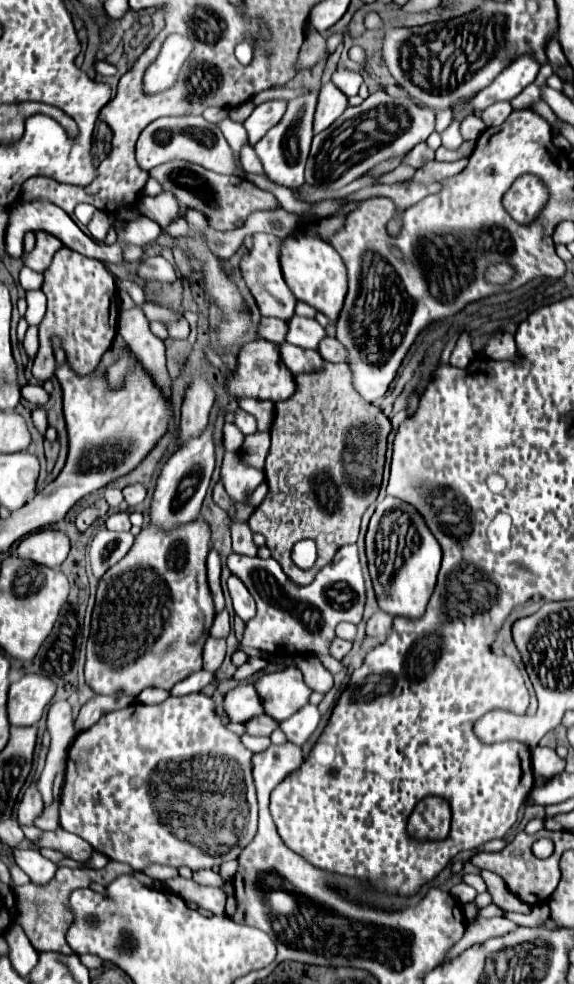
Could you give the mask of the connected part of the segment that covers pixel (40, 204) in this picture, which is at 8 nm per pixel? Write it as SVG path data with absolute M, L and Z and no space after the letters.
M34 201L34 203L18 203L10 209L10 223L8 223L8 229L6 229L6 249L8 249L8 255L12 259L18 259L20 257L20 243L24 239L24 235L28 231L46 231L54 237L58 237L68 249L74 249L76 253L84 255L84 257L92 257L92 259L100 259L104 261L106 259L106 253L104 253L104 245L96 243L92 237L88 237L72 219L68 213L64 213L60 207L56 205L50 205L46 201Z

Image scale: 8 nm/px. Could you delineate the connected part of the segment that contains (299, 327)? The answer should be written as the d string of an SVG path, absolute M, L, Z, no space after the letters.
M298 315L290 319L290 333L286 335L288 343L298 345L302 349L318 349L324 337L326 337L326 331L316 319L306 319Z

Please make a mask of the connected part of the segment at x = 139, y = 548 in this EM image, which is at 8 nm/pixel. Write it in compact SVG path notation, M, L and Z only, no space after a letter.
M198 517L170 531L146 525L136 537L130 553L102 575L92 613L92 633L86 653L86 683L94 693L126 693L136 697L146 687L170 691L178 681L202 669L202 647L208 639L214 613L214 601L206 579L206 557L210 551L210 525Z

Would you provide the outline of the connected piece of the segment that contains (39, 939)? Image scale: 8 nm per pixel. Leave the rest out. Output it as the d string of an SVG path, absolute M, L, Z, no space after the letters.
M110 861L106 867L102 869L70 869L70 867L60 867L58 873L54 875L54 879L50 879L46 885L22 885L16 887L16 899L18 899L18 915L16 915L16 923L20 923L20 927L24 929L26 937L30 939L32 947L40 953L44 951L58 951L58 953L72 953L72 949L66 945L64 933L72 922L73 915L68 909L68 897L70 889L76 887L90 887L90 883L98 883L108 887L110 881L114 881L120 875L128 875L132 873L132 869L128 865L122 865L118 861Z

